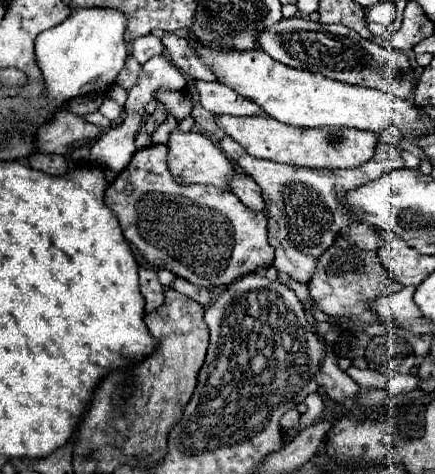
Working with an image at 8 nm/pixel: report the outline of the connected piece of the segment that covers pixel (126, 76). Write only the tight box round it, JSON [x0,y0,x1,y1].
[117,55,141,91]

